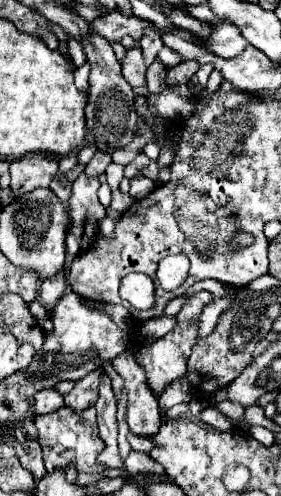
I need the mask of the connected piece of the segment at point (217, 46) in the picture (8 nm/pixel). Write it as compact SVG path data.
M223 22L219 26L213 26L213 34L205 40L205 46L217 56L233 58L239 52L243 52L249 46L249 42L243 40L243 34L239 32L239 28L235 28L235 24Z

